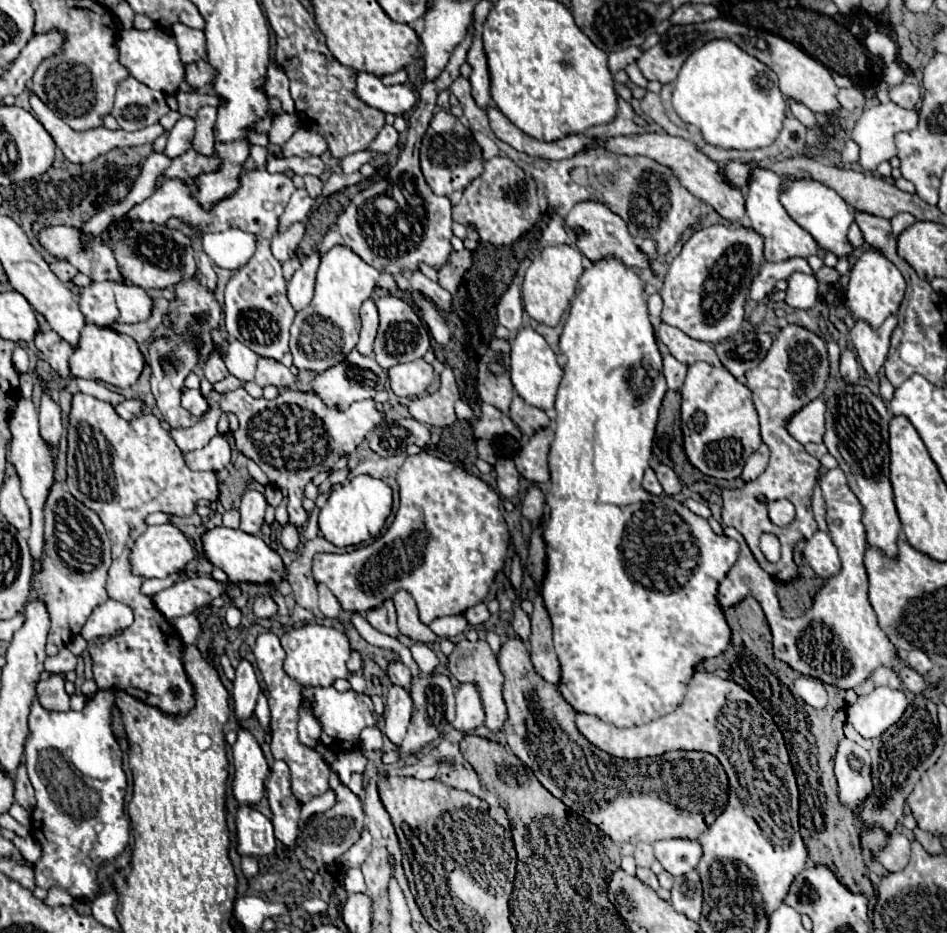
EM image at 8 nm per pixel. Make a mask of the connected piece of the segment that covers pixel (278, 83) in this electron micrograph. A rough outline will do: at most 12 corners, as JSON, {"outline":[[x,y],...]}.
{"outline":[[268,65],[264,93],[278,97],[286,113],[294,113],[294,101],[288,91],[288,77]]}

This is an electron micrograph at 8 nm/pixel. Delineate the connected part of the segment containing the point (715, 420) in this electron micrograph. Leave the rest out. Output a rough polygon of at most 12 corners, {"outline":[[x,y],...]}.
{"outline":[[688,367],[690,463],[740,477],[762,443],[750,389],[728,369]]}

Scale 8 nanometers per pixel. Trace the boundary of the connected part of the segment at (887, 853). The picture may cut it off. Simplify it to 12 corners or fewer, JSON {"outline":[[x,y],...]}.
{"outline":[[892,835],[878,855],[888,871],[900,871],[910,859],[910,841]]}

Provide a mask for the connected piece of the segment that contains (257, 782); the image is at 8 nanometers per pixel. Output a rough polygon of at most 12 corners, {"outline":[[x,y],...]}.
{"outline":[[250,729],[232,745],[232,793],[240,805],[264,795],[270,769]]}

